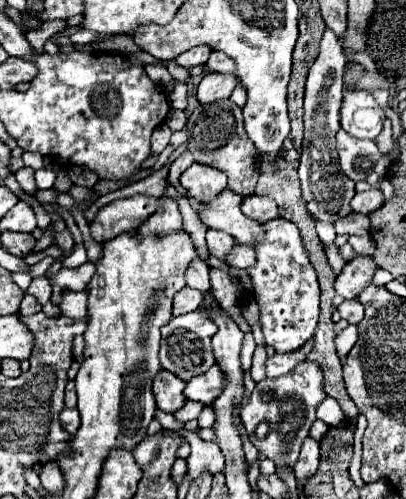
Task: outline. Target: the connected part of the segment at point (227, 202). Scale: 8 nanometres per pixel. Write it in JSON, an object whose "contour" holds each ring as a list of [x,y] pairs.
{"contour":[[[224,190],[212,202],[200,204],[198,216],[208,228],[228,232],[230,236],[234,236],[238,244],[254,248],[254,244],[258,244],[258,240],[262,240],[264,236],[262,232],[264,226],[244,216],[240,210],[240,204],[242,204],[242,196],[230,190]]]}

